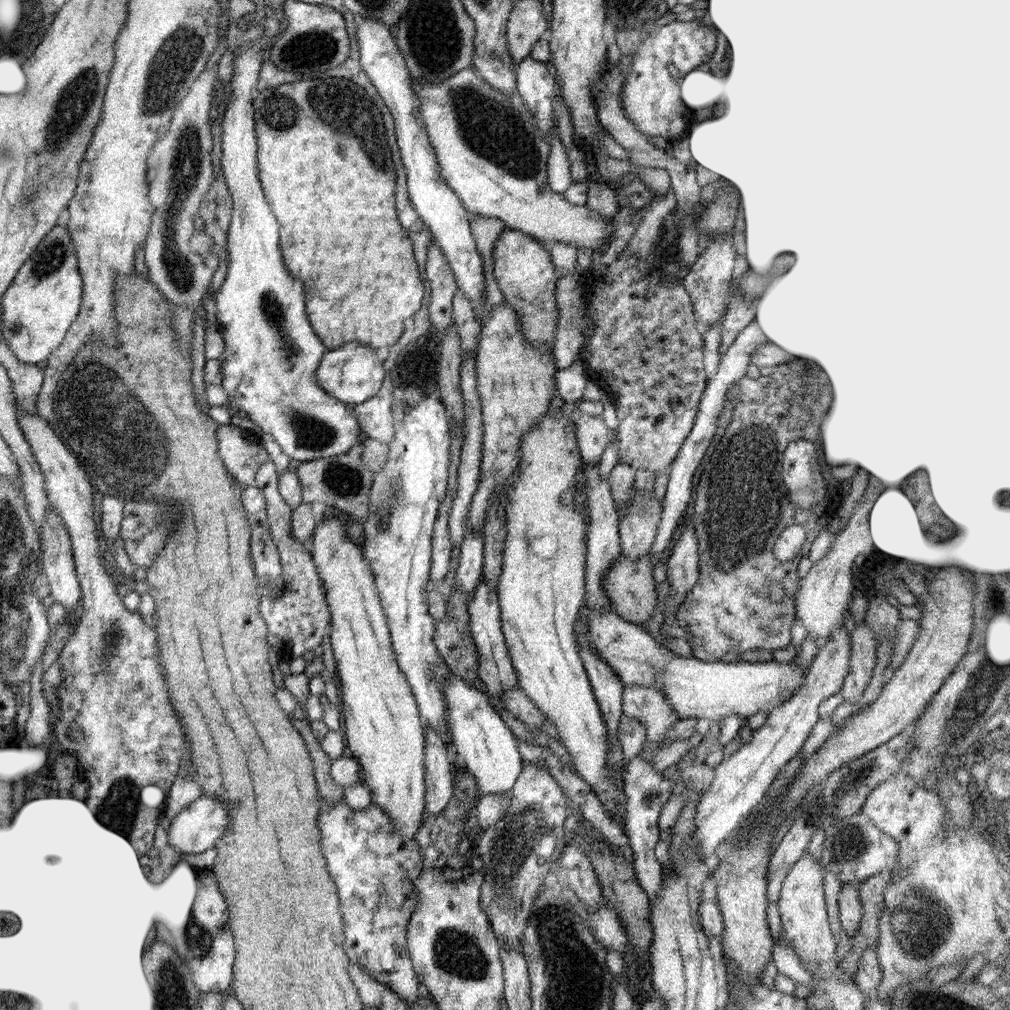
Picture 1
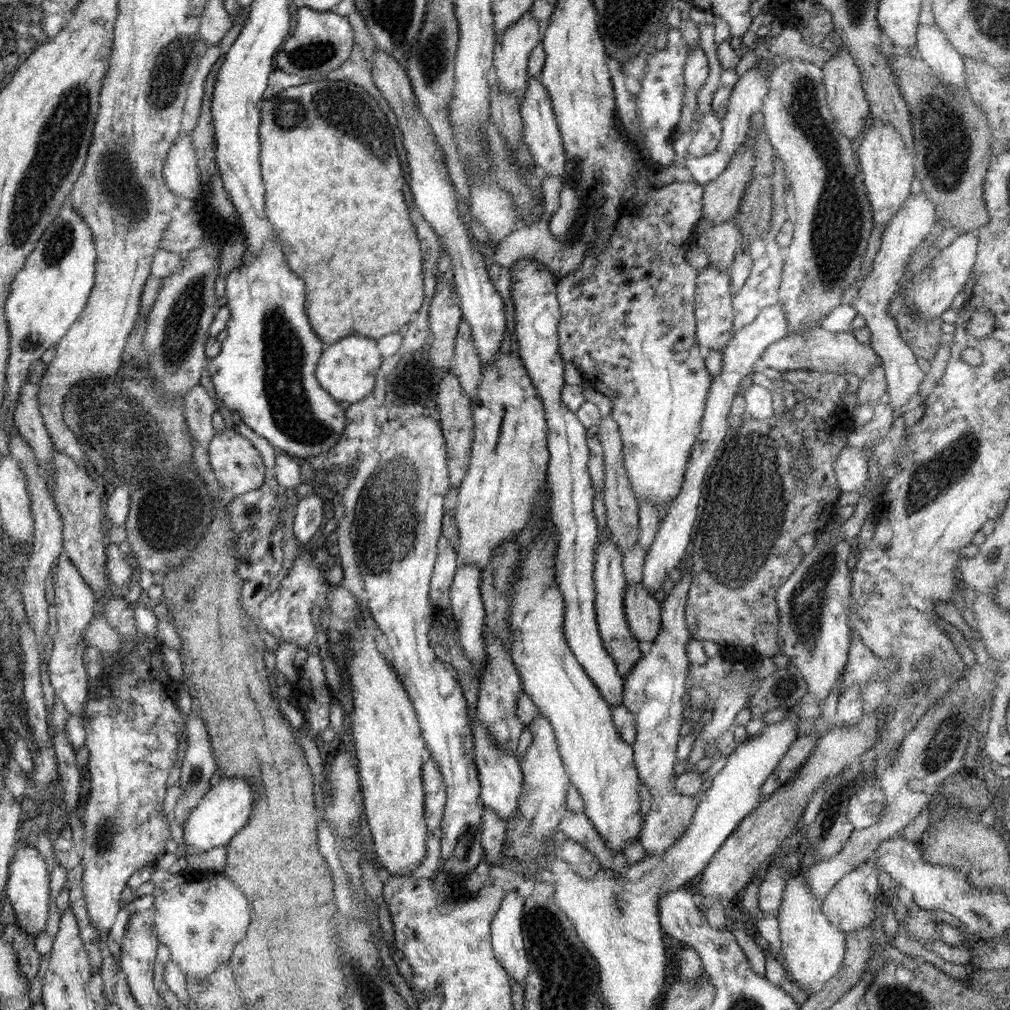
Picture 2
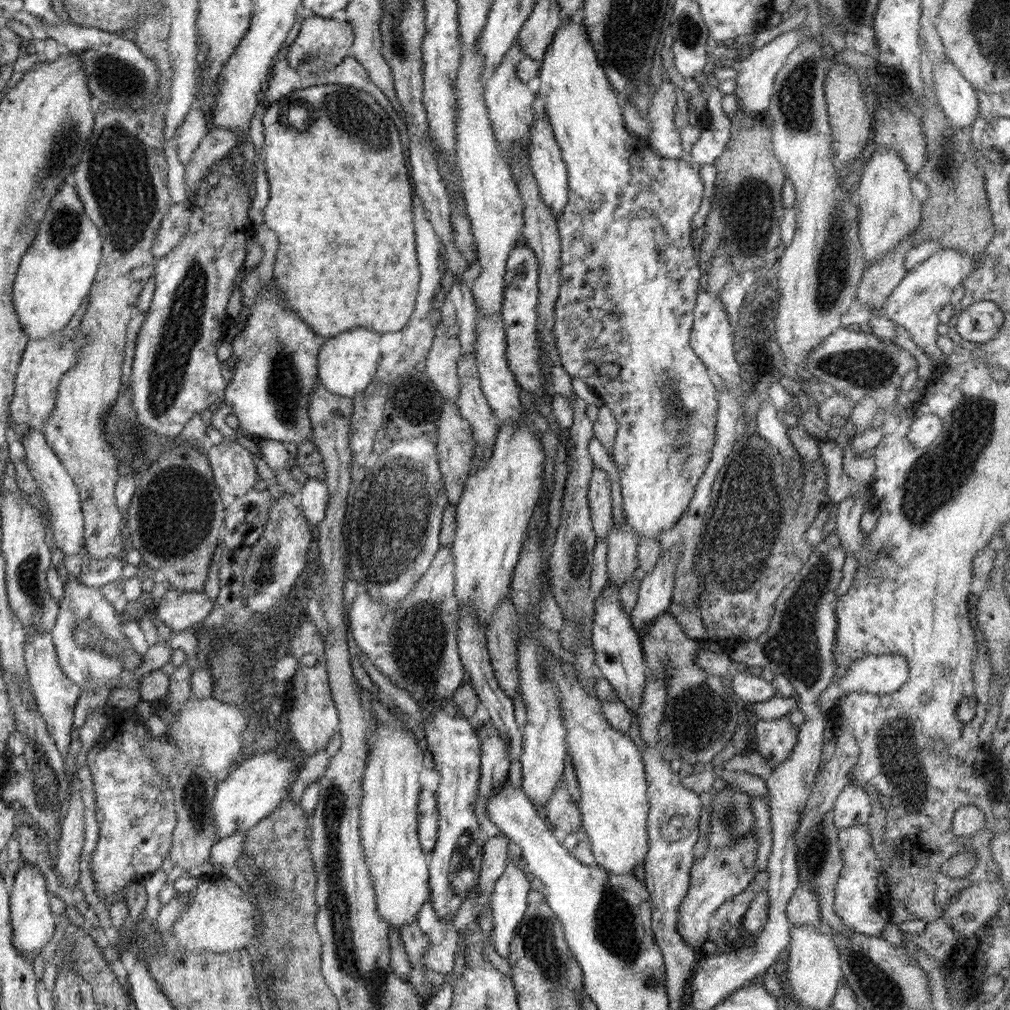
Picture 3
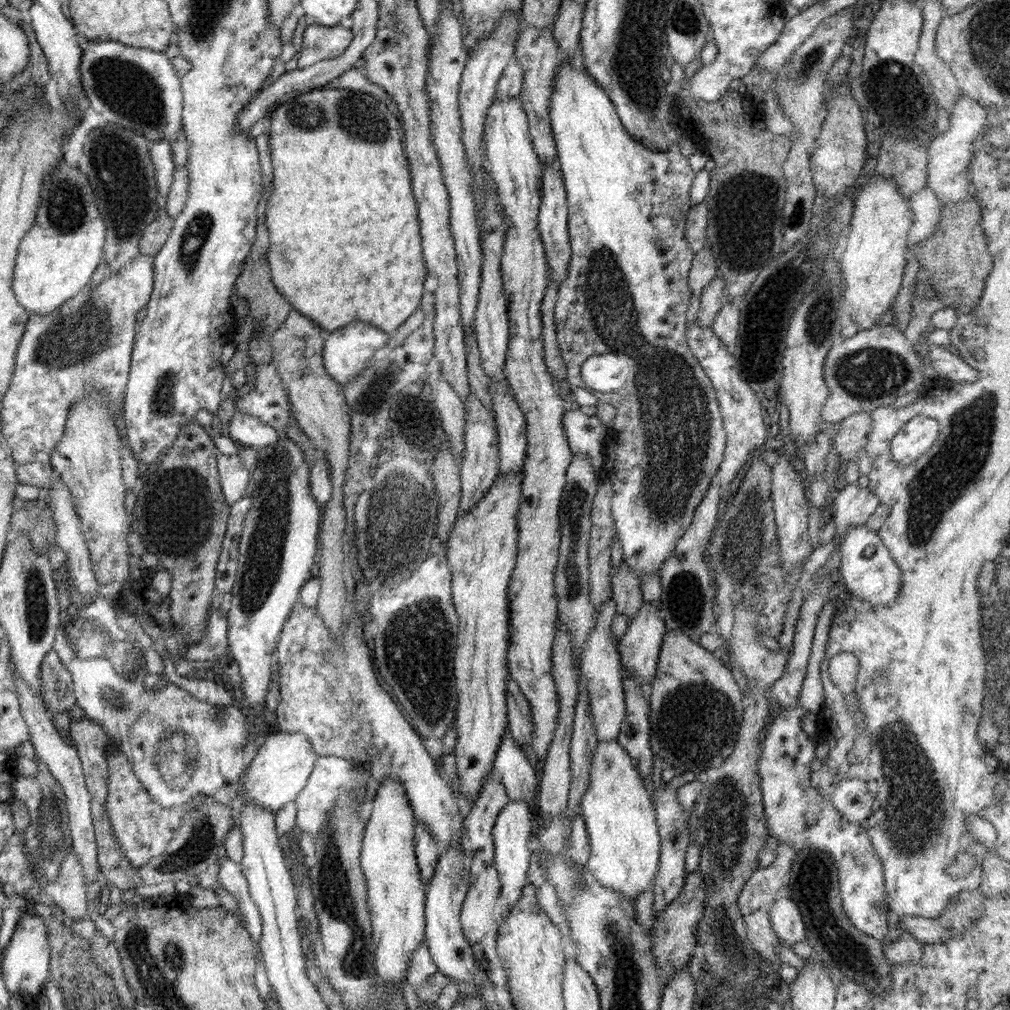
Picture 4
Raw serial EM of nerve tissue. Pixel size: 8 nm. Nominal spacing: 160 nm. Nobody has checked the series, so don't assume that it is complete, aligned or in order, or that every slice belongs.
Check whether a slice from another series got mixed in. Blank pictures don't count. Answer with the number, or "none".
none

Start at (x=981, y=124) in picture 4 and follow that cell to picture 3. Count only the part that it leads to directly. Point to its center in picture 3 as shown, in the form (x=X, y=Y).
(x=959, y=98)

